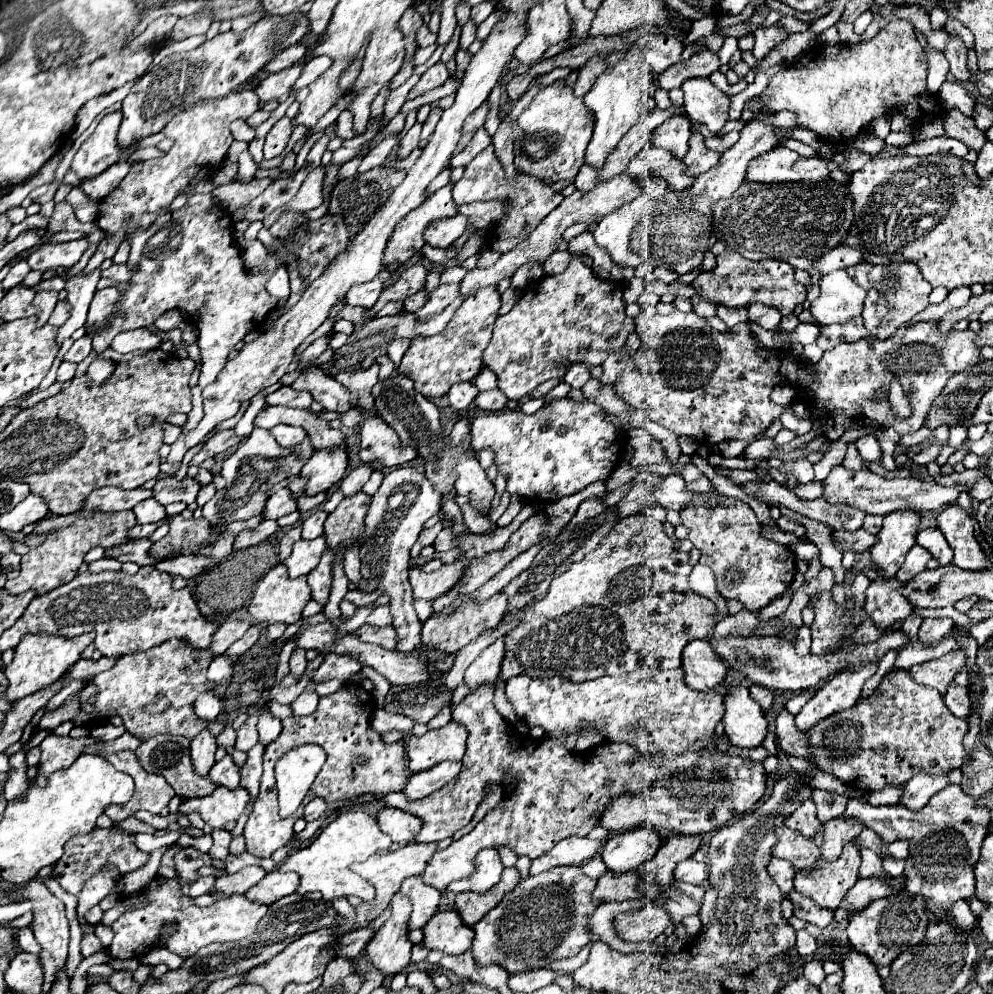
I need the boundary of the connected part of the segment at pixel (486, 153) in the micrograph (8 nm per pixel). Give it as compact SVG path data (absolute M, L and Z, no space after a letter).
M488 145L464 169L462 179L454 183L452 199L456 205L492 200L506 203L506 215L486 231L486 241L488 241L490 249L494 249L498 253L506 253L508 249L514 249L518 245L518 241L520 241L520 237L524 237L524 233L530 233L532 229L536 229L538 221L542 221L550 211L554 211L562 203L564 195L552 191L544 181L540 181L540 177L526 175L522 171L518 171L518 175L512 181L508 181L504 169L500 165L500 159L494 153L494 147Z

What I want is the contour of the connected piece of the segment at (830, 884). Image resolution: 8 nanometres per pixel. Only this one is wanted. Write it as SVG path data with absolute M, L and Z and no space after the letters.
M848 843L836 861L798 871L794 887L796 891L812 897L820 907L836 911L848 889L858 881L858 867L860 851L854 843Z

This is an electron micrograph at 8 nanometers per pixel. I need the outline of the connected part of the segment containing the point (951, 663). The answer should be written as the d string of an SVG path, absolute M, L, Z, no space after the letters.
M952 651L936 661L930 661L930 663L922 663L922 665L916 665L910 669L910 677L920 683L920 685L926 685L926 687L934 687L938 689L942 695L946 693L948 685L952 683L954 675L958 673L958 669L966 663L966 655L964 651Z

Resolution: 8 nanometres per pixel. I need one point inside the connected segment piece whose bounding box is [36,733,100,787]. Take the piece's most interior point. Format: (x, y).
(57, 752)

